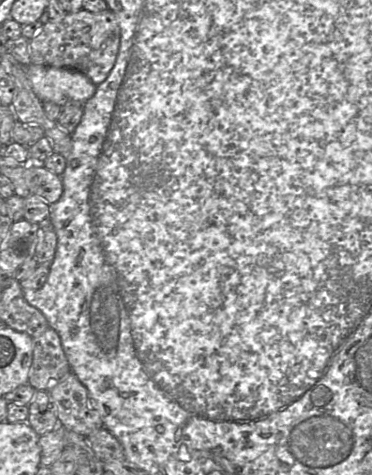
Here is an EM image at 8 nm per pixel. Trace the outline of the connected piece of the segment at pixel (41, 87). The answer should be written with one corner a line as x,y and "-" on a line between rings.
31,63
26,67
26,73
41,102
53,102
59,106
68,102
85,103
96,91
97,85
76,70

